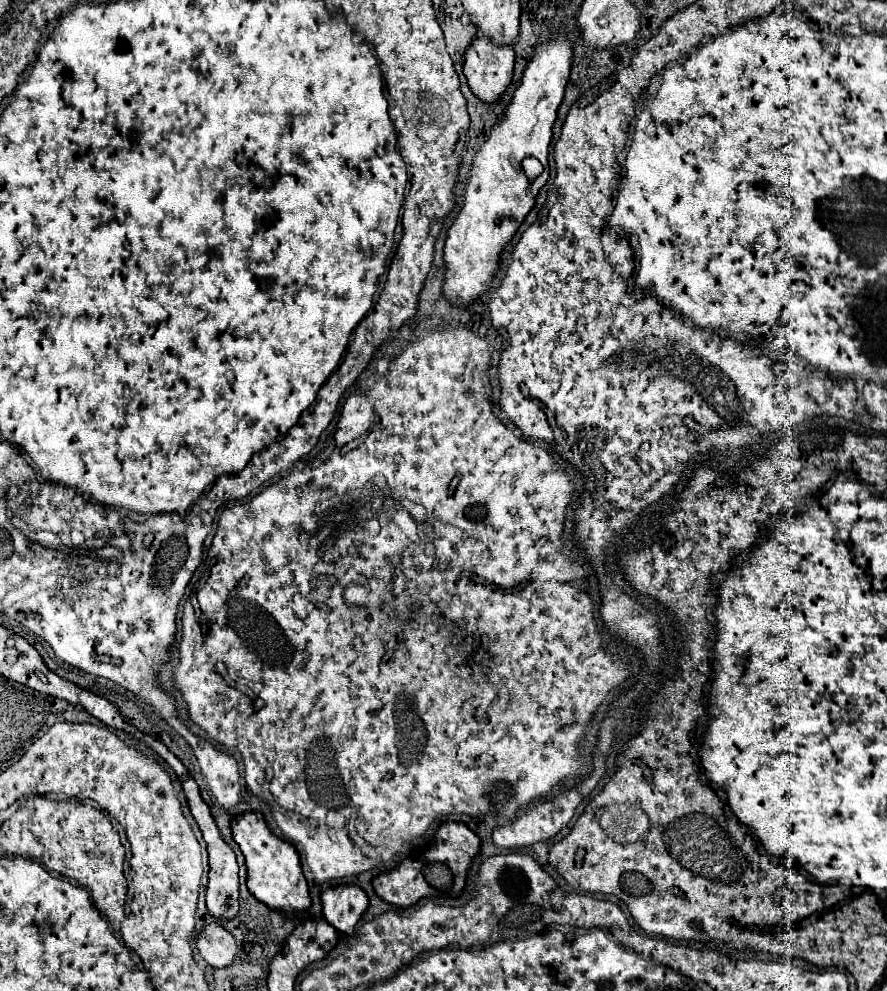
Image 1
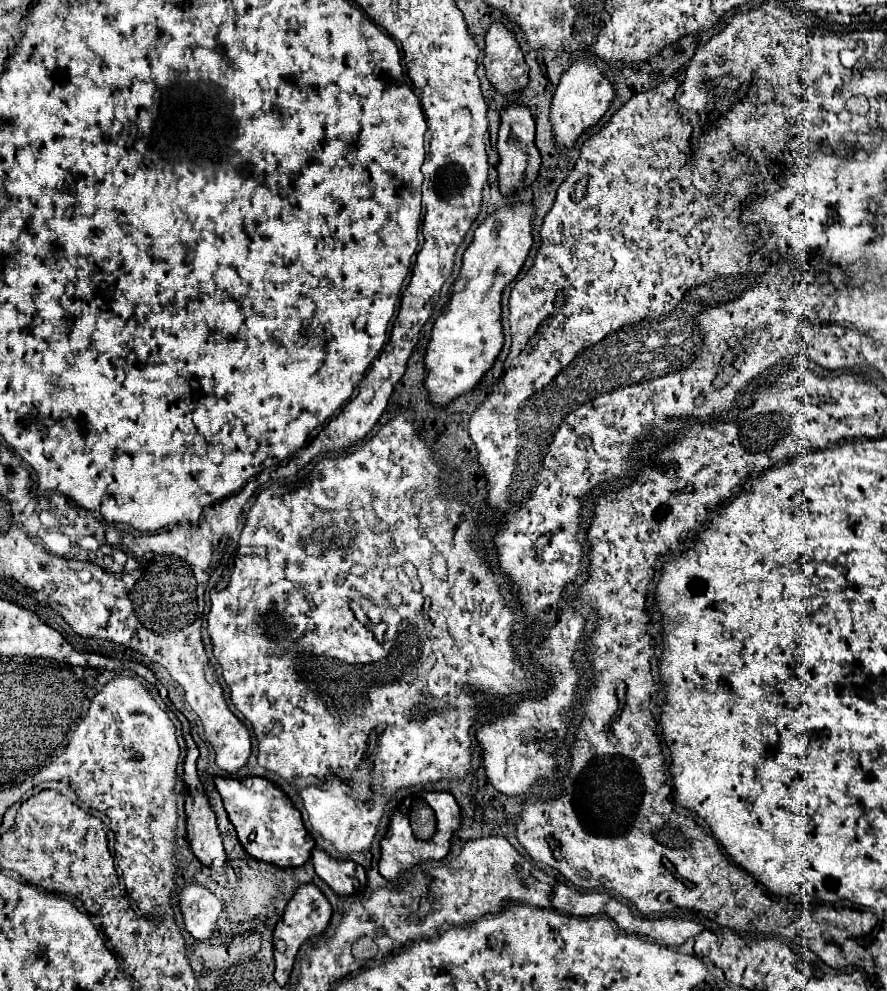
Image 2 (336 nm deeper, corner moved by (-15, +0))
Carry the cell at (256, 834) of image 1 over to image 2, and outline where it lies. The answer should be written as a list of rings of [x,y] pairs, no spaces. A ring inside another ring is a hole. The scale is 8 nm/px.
[[[218,776],[214,778],[214,784],[222,796],[230,822],[236,828],[238,840],[256,860],[270,862],[280,868],[302,866],[310,860],[310,852],[316,846],[314,838],[304,828],[298,808],[274,782],[260,776],[248,776],[242,780]]]

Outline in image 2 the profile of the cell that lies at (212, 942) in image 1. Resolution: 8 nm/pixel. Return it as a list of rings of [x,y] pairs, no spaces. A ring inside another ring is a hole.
[[[184,884],[178,894],[178,906],[186,930],[196,940],[206,940],[212,936],[214,924],[222,912],[222,902],[200,884]]]

